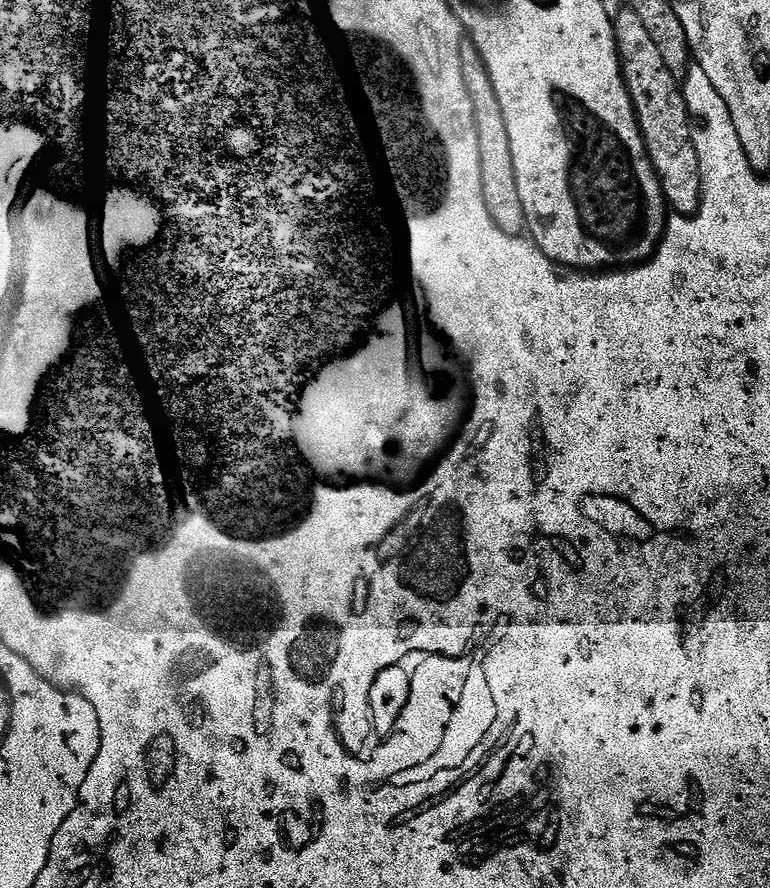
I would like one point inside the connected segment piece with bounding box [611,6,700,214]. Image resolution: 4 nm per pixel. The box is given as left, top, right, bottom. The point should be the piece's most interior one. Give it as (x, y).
(664, 122)

